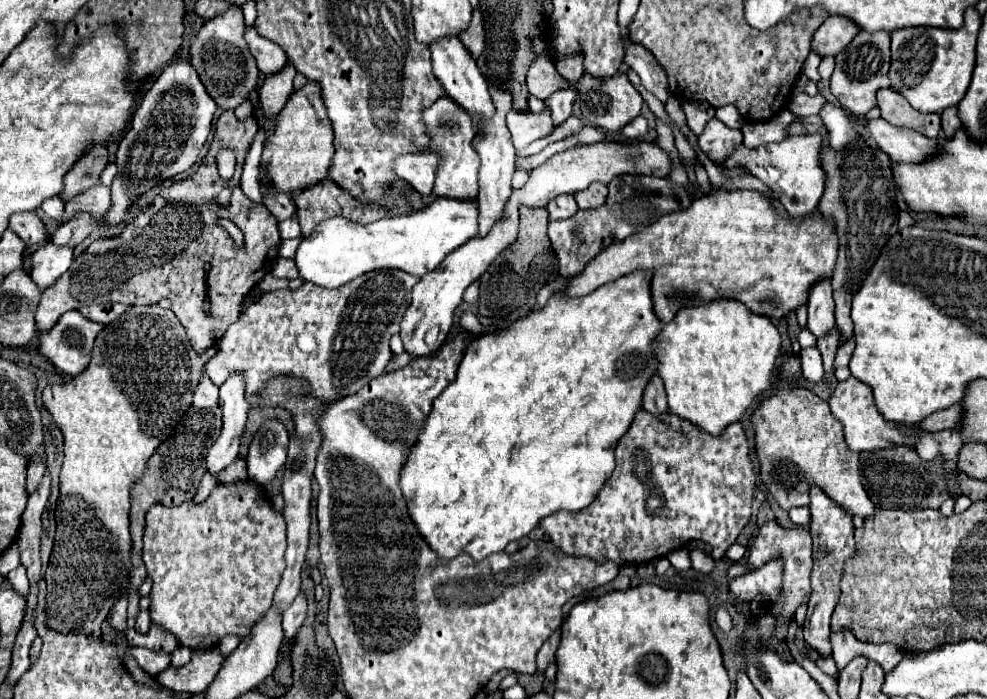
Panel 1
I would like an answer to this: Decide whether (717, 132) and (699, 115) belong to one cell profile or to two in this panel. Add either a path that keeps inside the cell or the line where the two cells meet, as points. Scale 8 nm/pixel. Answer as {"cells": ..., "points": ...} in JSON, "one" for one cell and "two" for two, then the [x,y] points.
{"cells":"two","points":[[698,136],[703,132],[703,129],[706,127],[706,124],[708,123],[708,120],[711,120],[713,117],[715,117]]}

